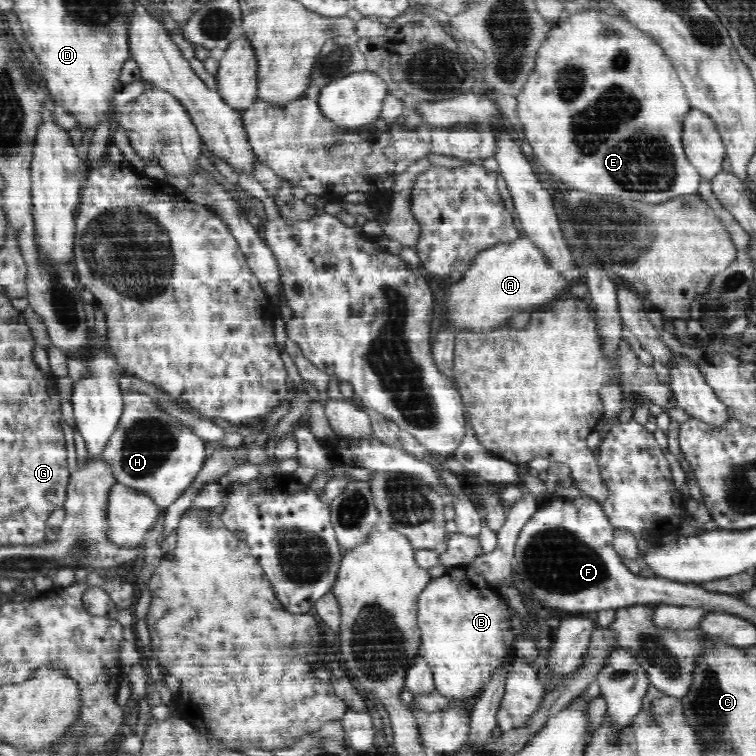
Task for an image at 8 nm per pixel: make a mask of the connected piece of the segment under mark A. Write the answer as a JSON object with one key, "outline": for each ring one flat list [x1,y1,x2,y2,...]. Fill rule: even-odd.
{"outline":[[518,237,516,240,506,244,494,245,481,253,468,266,468,269,459,275,460,282,450,287,448,296,448,322,452,324,451,330,472,330,472,332,490,332,496,328,506,327,507,320,517,312,530,310,530,306,548,304,555,300,560,290,568,283,560,271,554,269,544,253,528,237]]}

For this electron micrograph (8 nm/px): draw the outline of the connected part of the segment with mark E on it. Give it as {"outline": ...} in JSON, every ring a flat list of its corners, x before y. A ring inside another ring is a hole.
{"outline":[[586,10,586,12,572,14,566,22,560,22,556,28,550,30,550,36,544,40,538,50,536,68,528,78,528,84,524,86,522,93,515,98,518,101,516,111,523,128,520,138,525,139,532,147,532,154,534,154,532,163,544,168,544,173,551,174,554,181,560,181,568,191,576,190,598,196,620,196,620,198,642,200,650,204,660,204,677,196,694,195,698,192,702,177,697,168,687,159,681,141,681,123,686,118,686,114,693,109,690,107,690,100,674,71,674,66,661,46,656,44,652,37,646,36,646,32,638,32,638,28,634,28,634,24,630,24,630,21,622,17,614,18,614,16]]}

